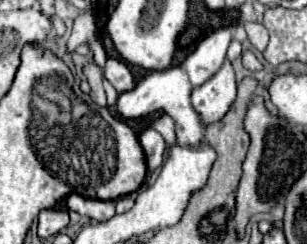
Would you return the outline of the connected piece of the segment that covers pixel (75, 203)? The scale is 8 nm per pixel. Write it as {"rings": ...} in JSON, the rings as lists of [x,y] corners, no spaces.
{"rings":[[[72,193],[66,197],[66,205],[70,203],[70,209],[80,213],[80,215],[86,215],[94,221],[108,221],[116,215],[116,207],[114,207],[114,201],[100,201],[100,199],[86,199],[78,193]]]}

